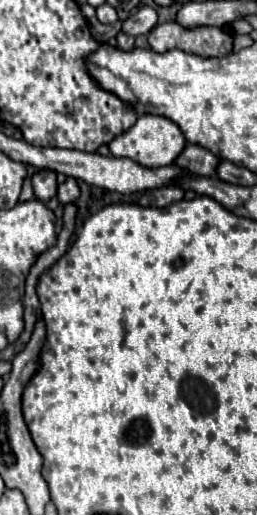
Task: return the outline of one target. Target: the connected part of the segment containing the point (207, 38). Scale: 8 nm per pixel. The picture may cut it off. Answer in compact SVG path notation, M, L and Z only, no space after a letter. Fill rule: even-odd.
M176 21L156 25L148 35L148 43L156 53L182 49L192 55L216 59L226 57L232 51L232 35L228 31L218 27L184 29Z

